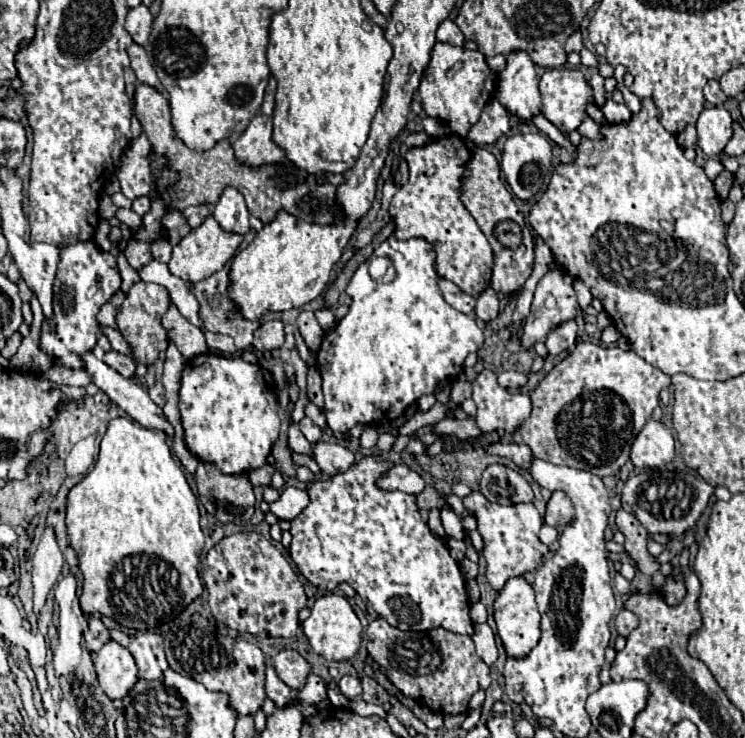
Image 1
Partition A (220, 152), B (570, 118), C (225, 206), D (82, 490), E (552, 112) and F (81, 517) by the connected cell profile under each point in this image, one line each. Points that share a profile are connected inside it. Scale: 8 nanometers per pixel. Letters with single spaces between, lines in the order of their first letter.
A
B E
C
D F

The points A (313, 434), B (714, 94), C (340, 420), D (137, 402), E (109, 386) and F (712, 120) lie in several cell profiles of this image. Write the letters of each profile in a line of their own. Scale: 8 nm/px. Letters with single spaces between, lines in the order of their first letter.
A
B
C
D E
F

